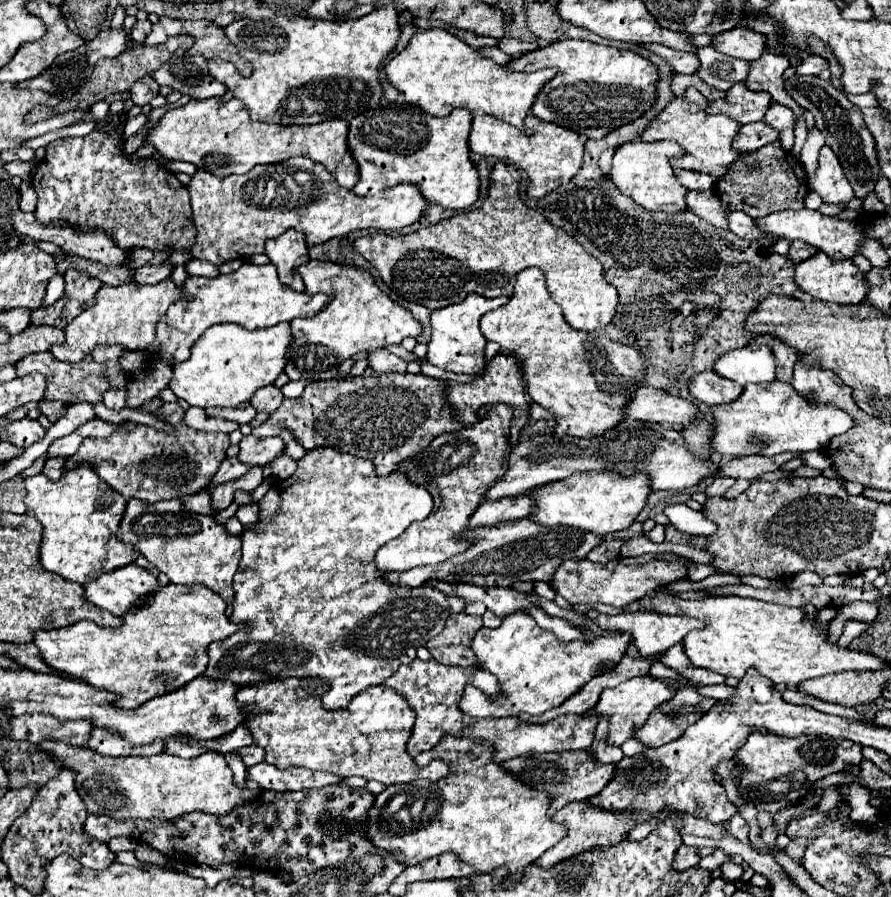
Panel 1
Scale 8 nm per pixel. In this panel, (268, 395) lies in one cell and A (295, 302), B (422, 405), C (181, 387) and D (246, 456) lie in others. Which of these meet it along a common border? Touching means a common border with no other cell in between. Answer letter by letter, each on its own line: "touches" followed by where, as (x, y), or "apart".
A: apart
B: touches (278, 406)
C: touches (258, 390)
D: apart

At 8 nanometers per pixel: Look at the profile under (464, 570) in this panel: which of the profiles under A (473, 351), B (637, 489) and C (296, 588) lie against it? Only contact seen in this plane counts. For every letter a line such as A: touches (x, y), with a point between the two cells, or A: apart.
A: apart
B: touches (566, 526)
C: touches (404, 584)

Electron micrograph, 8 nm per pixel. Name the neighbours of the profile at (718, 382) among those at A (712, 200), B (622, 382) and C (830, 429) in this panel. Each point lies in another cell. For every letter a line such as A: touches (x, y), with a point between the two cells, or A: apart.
A: apart
B: apart
C: touches (730, 401)

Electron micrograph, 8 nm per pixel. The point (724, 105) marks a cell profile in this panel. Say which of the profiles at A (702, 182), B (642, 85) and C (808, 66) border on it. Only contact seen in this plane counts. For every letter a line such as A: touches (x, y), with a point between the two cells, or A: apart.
A: apart
B: apart
C: apart

